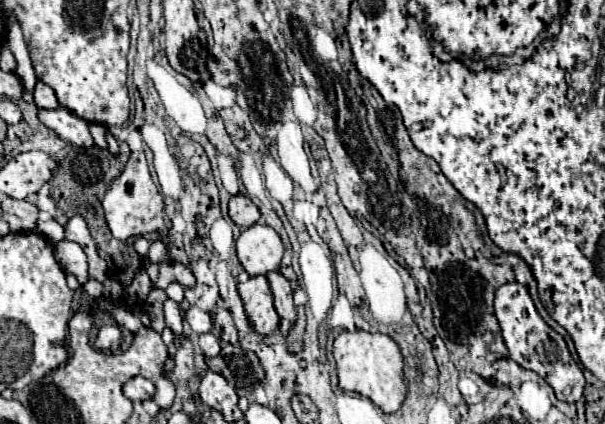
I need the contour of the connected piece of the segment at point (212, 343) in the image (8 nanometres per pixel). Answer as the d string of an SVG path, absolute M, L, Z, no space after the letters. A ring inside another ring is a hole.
M202 333L198 341L200 341L200 347L202 347L202 351L204 351L206 357L214 357L214 355L218 355L218 351L220 351L220 343L218 343L218 339L216 339L212 333Z

